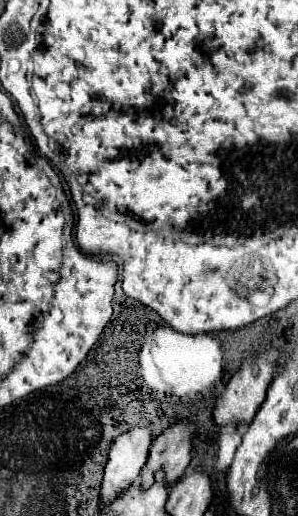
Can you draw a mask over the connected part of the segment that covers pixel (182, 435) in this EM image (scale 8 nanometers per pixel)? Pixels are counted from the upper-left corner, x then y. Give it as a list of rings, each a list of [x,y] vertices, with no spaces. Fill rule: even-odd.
[[[181,422],[181,424],[165,430],[159,438],[155,438],[155,442],[151,444],[151,450],[149,450],[147,464],[141,470],[141,478],[139,478],[141,490],[147,490],[147,486],[153,484],[155,472],[159,472],[159,470],[163,470],[167,486],[173,486],[177,482],[177,478],[183,478],[185,468],[191,462],[193,430],[195,430],[195,426]]]

